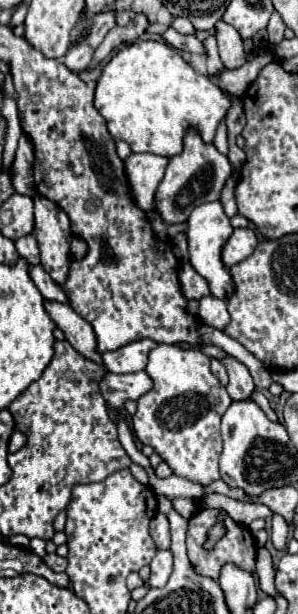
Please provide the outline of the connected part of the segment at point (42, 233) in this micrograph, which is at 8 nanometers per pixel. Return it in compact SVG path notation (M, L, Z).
M34 194L34 236L38 240L40 256L42 256L42 268L54 278L54 282L64 284L64 278L68 274L68 262L70 262L70 218L66 212L52 200Z

